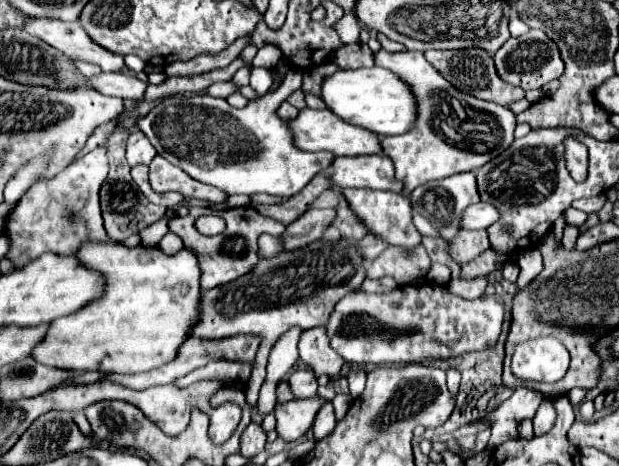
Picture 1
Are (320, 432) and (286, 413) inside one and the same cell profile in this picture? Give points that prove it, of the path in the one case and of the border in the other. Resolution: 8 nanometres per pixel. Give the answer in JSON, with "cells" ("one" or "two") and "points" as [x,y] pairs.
{"cells":"two","points":[[312,430],[313,422],[315,422],[315,416],[317,416],[317,414],[321,411],[321,408],[325,405],[325,402],[328,402]]}

